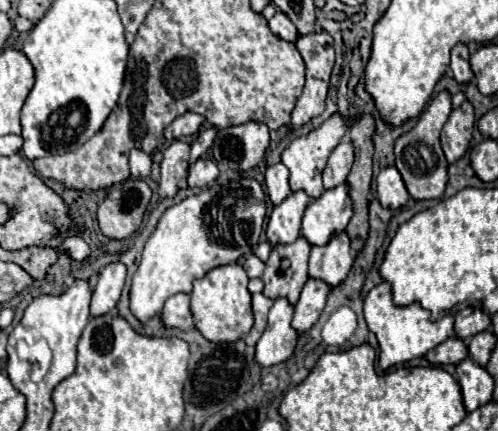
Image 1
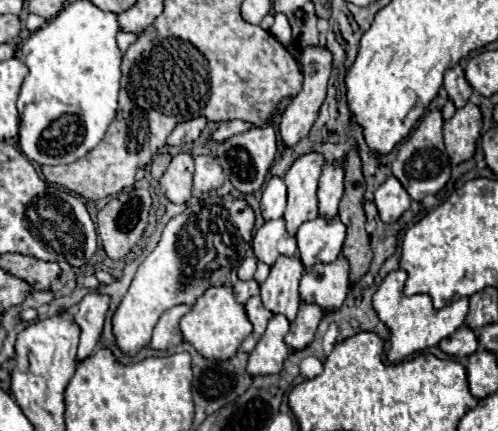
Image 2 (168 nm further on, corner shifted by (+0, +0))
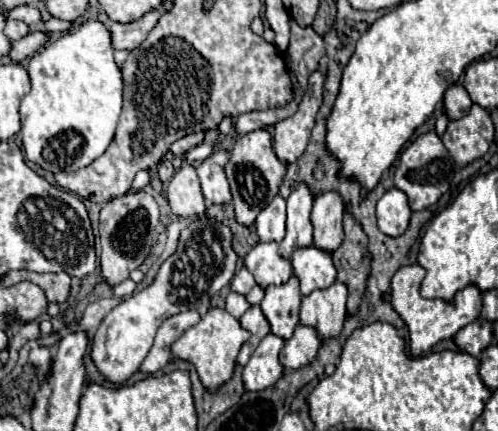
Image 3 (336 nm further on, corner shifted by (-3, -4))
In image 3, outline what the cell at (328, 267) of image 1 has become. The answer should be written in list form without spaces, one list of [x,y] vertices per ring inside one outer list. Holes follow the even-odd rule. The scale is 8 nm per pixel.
[[[335,281],[329,289],[313,291],[311,295],[303,297],[301,303],[301,325],[313,327],[317,335],[327,341],[339,337],[343,323],[347,319],[347,287]]]

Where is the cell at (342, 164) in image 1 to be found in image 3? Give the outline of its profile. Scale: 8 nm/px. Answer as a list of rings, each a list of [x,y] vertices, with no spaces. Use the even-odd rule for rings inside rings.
[[[329,191],[315,197],[311,211],[315,247],[333,253],[343,243],[343,213],[345,203],[339,193]]]

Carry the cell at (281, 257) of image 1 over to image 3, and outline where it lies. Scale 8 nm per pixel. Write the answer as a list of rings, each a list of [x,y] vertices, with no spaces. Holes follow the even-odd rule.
[[[291,277],[281,287],[267,287],[265,297],[261,301],[261,311],[271,325],[271,333],[287,341],[299,323],[299,305],[301,293],[299,281],[295,277]]]

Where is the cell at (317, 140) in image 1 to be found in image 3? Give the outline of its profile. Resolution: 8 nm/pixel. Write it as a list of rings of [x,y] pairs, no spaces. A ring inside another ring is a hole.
[[[299,185],[287,199],[287,233],[279,243],[279,253],[291,257],[299,247],[309,247],[313,243],[313,227],[309,221],[313,205],[313,195],[307,185]]]

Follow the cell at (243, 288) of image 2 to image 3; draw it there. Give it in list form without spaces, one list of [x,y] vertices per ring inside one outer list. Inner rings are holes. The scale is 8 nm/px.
[[[229,293],[229,297],[227,297],[227,305],[225,305],[225,309],[235,317],[235,319],[239,319],[247,309],[249,309],[251,305],[247,303],[247,299],[243,297],[243,295],[237,295],[237,293]]]

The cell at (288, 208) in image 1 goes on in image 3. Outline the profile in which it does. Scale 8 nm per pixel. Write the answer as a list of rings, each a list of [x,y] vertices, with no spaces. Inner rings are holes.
[[[257,243],[243,259],[245,267],[255,277],[255,283],[263,289],[269,285],[287,283],[293,273],[289,259],[281,257],[277,247],[277,243]]]

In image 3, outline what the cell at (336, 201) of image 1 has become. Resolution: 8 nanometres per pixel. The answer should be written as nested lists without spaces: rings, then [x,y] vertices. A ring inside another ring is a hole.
[[[315,245],[297,249],[291,255],[293,275],[299,279],[301,295],[309,295],[317,289],[327,289],[335,283],[335,267],[331,261],[331,253],[317,249]]]

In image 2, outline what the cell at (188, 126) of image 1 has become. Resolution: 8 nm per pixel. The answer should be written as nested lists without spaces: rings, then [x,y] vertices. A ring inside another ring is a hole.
[[[200,115],[200,117],[194,117],[190,121],[182,121],[174,127],[174,131],[168,135],[168,145],[186,145],[186,143],[192,143],[200,137],[202,129],[206,125],[206,119]]]

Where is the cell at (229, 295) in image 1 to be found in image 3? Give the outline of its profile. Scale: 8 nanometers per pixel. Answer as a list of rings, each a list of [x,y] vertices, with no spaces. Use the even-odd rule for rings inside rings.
[[[209,309],[195,327],[187,329],[173,343],[171,355],[173,355],[173,359],[183,359],[183,361],[193,363],[203,387],[207,387],[207,391],[217,391],[223,383],[227,383],[227,379],[231,379],[237,353],[249,337],[251,337],[251,333],[245,331],[239,325],[239,321],[235,317],[231,317],[225,309]]]

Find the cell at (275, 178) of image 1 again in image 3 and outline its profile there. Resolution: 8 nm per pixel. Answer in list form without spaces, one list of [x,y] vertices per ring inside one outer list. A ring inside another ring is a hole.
[[[277,195],[257,217],[255,231],[259,241],[279,243],[285,235],[285,199]]]

